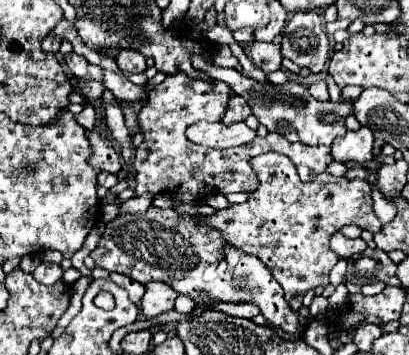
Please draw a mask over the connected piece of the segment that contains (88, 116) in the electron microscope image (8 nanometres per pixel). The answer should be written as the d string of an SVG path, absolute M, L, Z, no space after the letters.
M88 105L88 107L84 107L84 109L82 109L82 113L78 113L78 115L76 115L76 121L78 121L78 125L82 125L84 129L92 131L94 121L96 121L96 113L94 113L94 109L92 109L90 105Z

